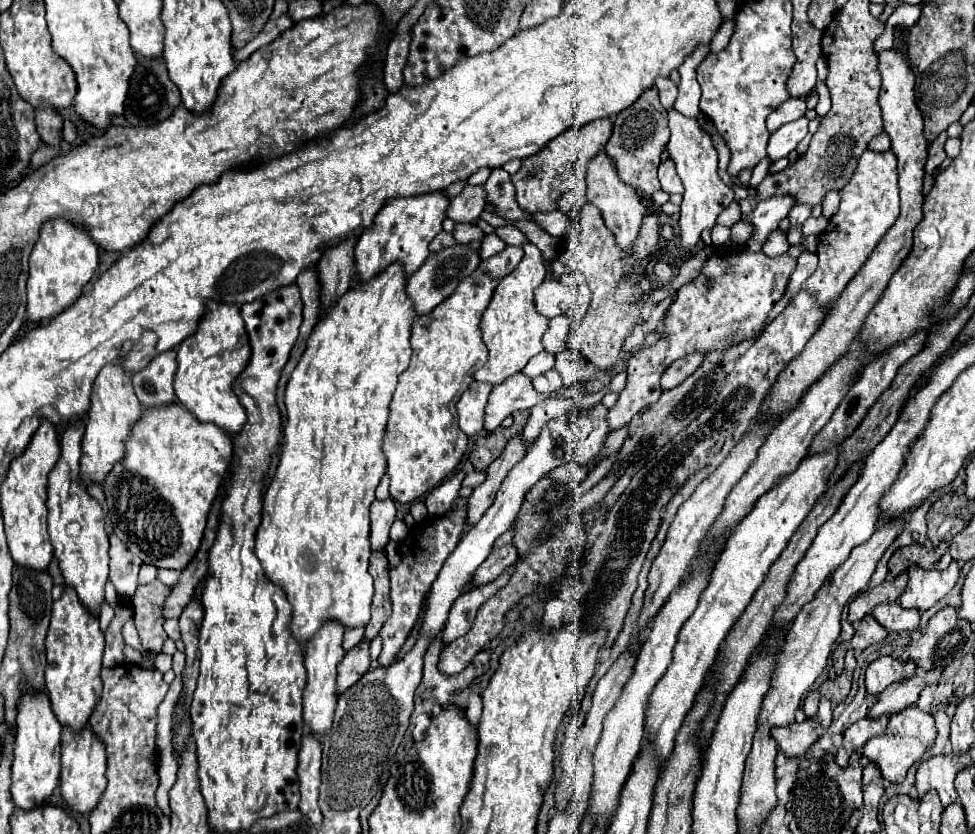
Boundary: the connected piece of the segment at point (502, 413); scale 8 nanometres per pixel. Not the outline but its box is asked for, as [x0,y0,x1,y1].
[485,372,547,432]

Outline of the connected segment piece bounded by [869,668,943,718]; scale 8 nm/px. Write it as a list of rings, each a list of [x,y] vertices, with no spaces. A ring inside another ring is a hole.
[[[935,668],[935,670],[925,672],[923,676],[915,674],[909,680],[901,680],[901,682],[891,684],[883,694],[879,694],[877,704],[871,708],[869,716],[871,718],[879,718],[883,714],[889,716],[889,714],[901,712],[903,708],[911,706],[927,686],[935,686],[939,682],[941,674],[943,674],[943,670]]]

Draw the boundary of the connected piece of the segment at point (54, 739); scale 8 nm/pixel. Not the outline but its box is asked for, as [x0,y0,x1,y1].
[11,692,61,810]

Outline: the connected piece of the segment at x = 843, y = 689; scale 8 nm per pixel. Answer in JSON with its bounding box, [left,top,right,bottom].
[819,650,857,704]

